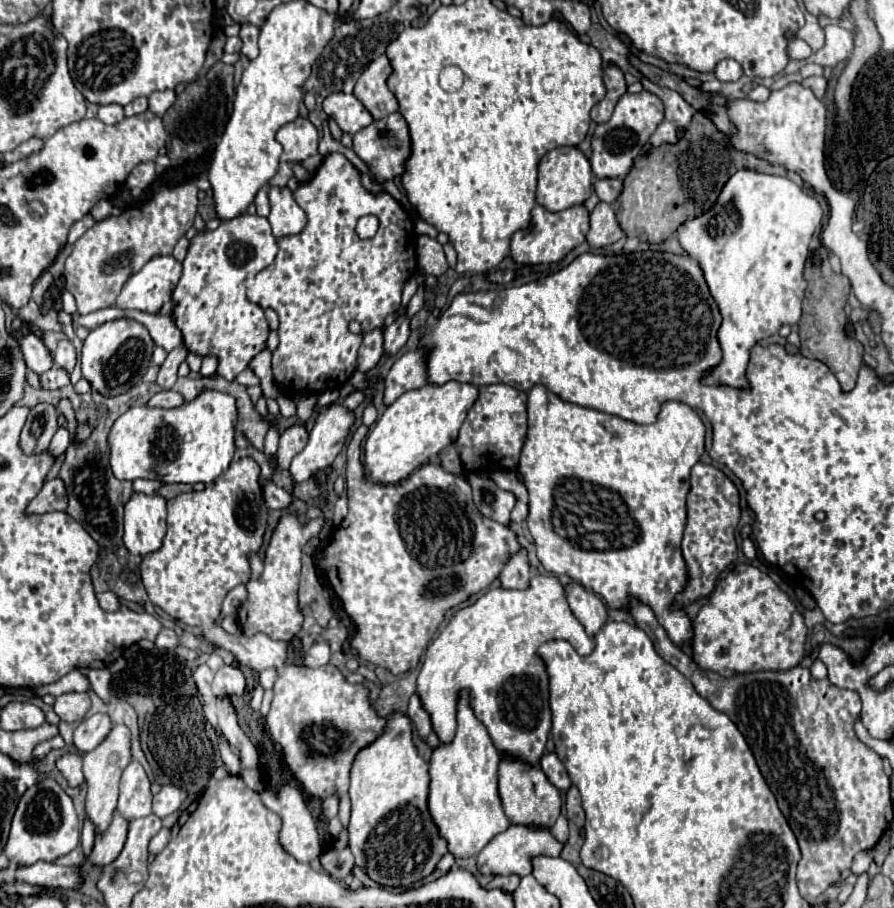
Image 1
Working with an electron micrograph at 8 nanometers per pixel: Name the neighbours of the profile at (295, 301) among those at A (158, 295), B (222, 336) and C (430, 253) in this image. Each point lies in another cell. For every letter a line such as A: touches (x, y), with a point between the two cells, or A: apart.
A: apart
B: touches (257, 273)
C: touches (415, 250)

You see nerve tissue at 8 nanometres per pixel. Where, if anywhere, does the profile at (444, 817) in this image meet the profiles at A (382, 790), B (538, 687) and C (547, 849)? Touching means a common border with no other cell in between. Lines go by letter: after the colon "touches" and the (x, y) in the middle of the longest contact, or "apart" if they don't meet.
A: touches (430, 812)
B: touches (476, 719)
C: touches (492, 839)

